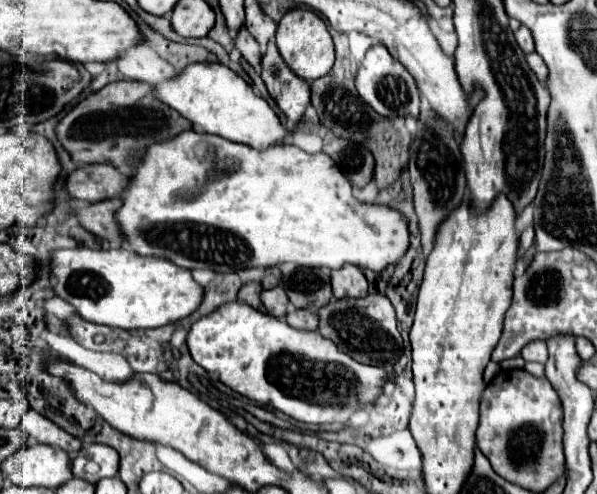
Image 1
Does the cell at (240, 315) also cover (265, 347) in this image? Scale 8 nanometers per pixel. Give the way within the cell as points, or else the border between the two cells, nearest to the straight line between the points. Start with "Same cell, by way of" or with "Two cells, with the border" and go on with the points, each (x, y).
Same cell, by way of (244, 330)

